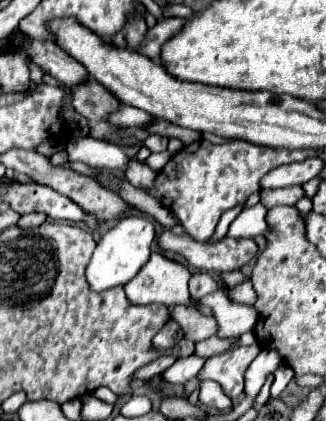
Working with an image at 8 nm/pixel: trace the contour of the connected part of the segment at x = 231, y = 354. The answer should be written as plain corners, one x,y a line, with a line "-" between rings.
250,345
250,347
238,347
220,355
214,355
206,361
202,367
200,375
202,379
212,379
218,381
222,391
232,399
240,397
244,391
244,373
248,365
258,357
260,345

